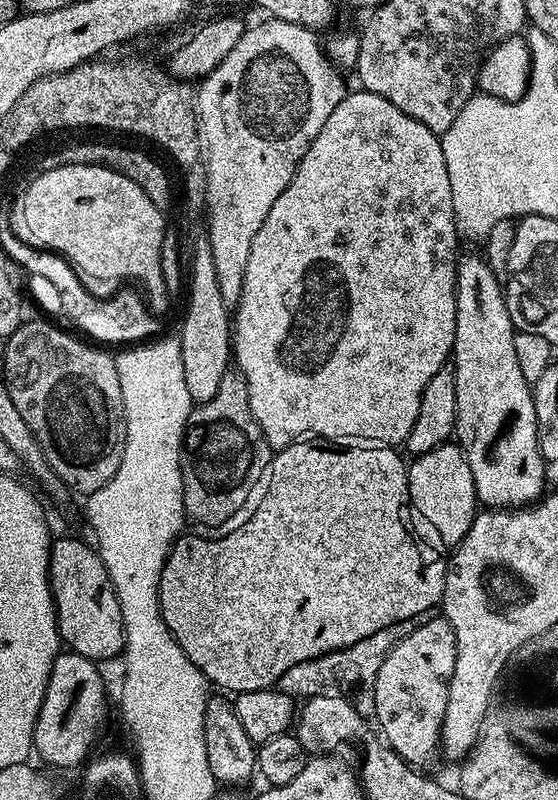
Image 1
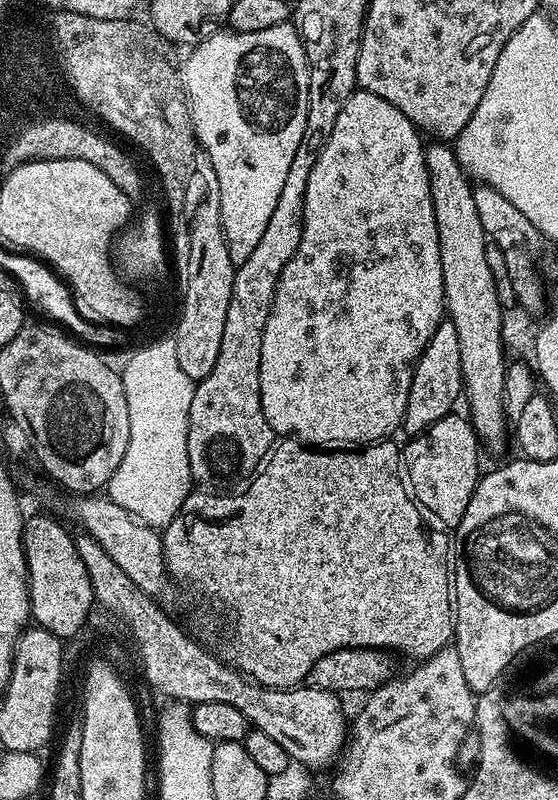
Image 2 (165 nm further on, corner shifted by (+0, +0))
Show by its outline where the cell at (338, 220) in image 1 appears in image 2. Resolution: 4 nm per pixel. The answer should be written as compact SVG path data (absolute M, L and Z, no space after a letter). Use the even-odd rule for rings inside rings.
M357 90L342 106L338 122L330 134L330 142L318 154L310 182L304 195L304 225L298 250L282 270L270 310L266 330L262 334L262 362L260 363L260 401L262 414L280 438L295 438L309 446L363 446L391 437L392 431L404 423L406 402L410 398L410 382L420 357L420 351L430 342L434 330L445 319L444 283L442 282L442 250L438 246L438 222L434 222L434 202L430 198L430 178L424 157L425 141L415 124L386 98Z

